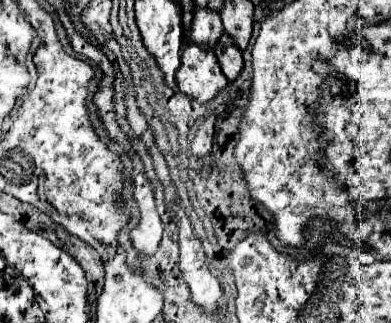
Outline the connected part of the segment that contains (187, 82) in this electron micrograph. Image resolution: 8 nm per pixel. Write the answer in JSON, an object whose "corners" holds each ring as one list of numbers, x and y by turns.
{"corners":[[193,41,181,49,181,65,175,79,179,89,199,103,213,99,217,91,221,91,221,87,227,83,227,77,223,75,213,49,197,45]]}

